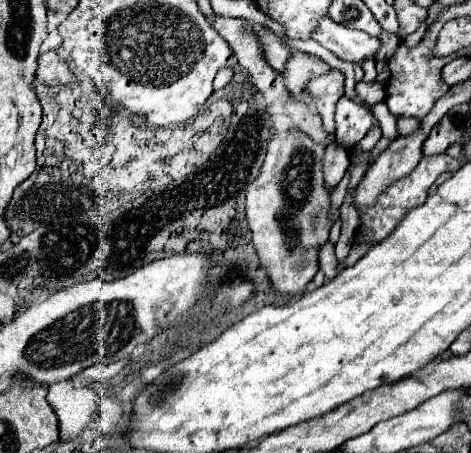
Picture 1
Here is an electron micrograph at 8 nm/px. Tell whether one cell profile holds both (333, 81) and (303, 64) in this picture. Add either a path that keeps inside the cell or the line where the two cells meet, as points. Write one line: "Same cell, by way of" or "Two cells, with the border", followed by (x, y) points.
Two cells, with the border (315, 107), (312, 95), (306, 92), (307, 85), (312, 78), (328, 73), (332, 68)

